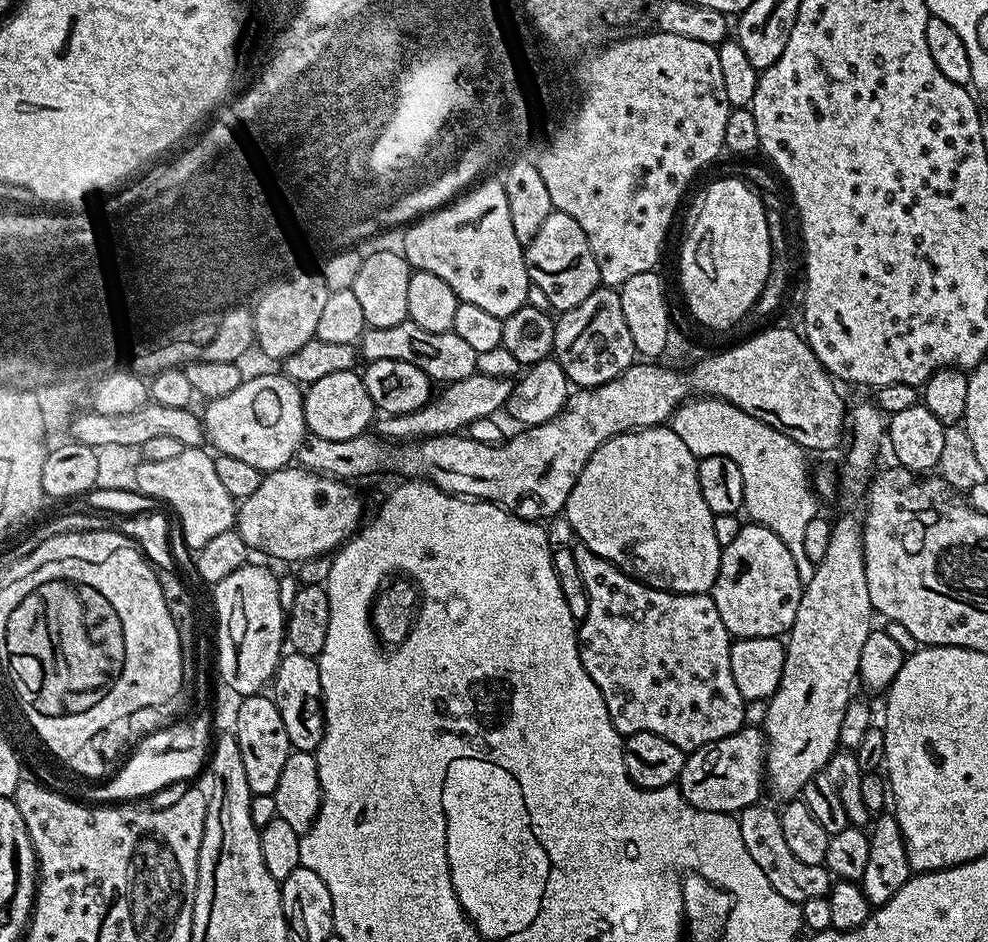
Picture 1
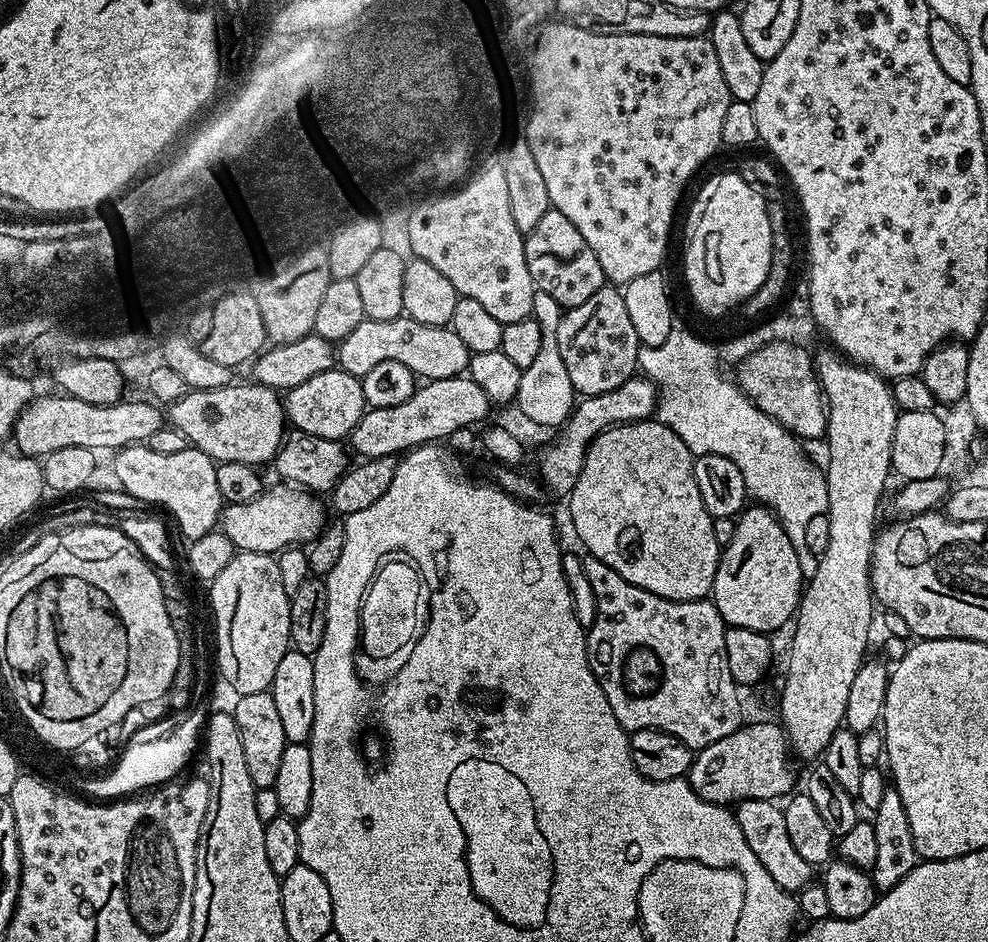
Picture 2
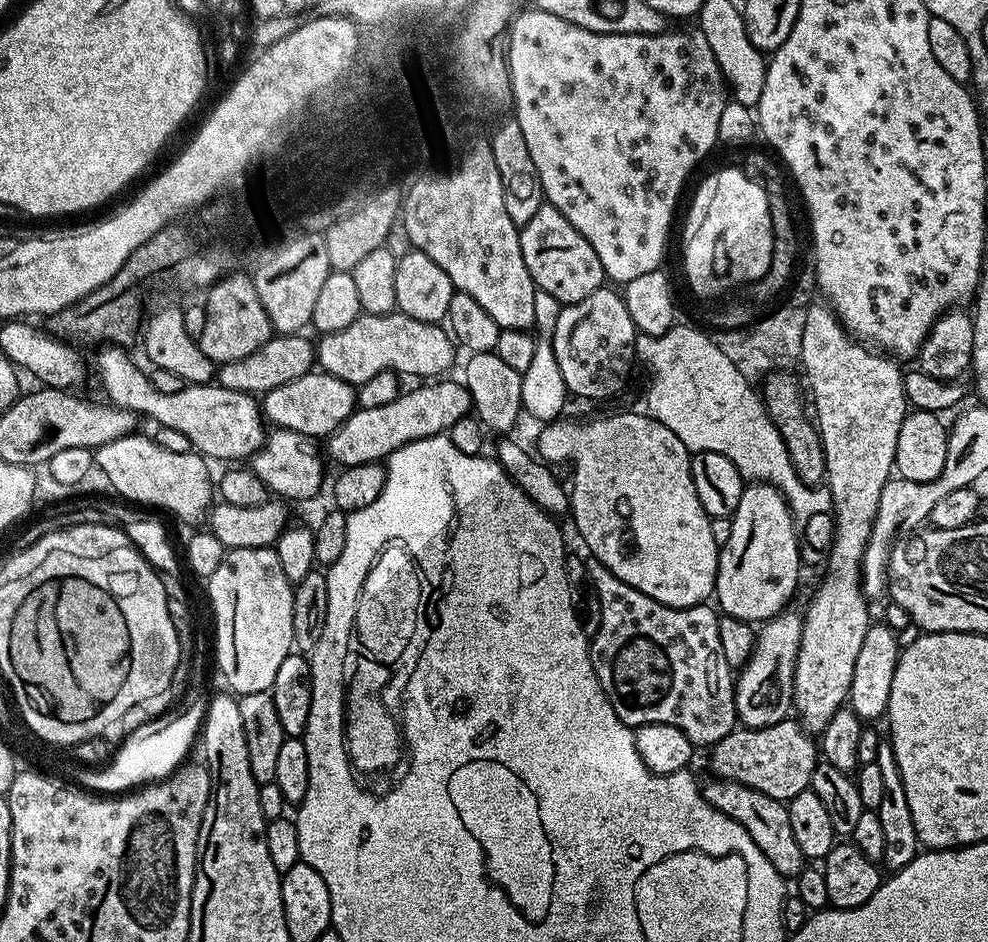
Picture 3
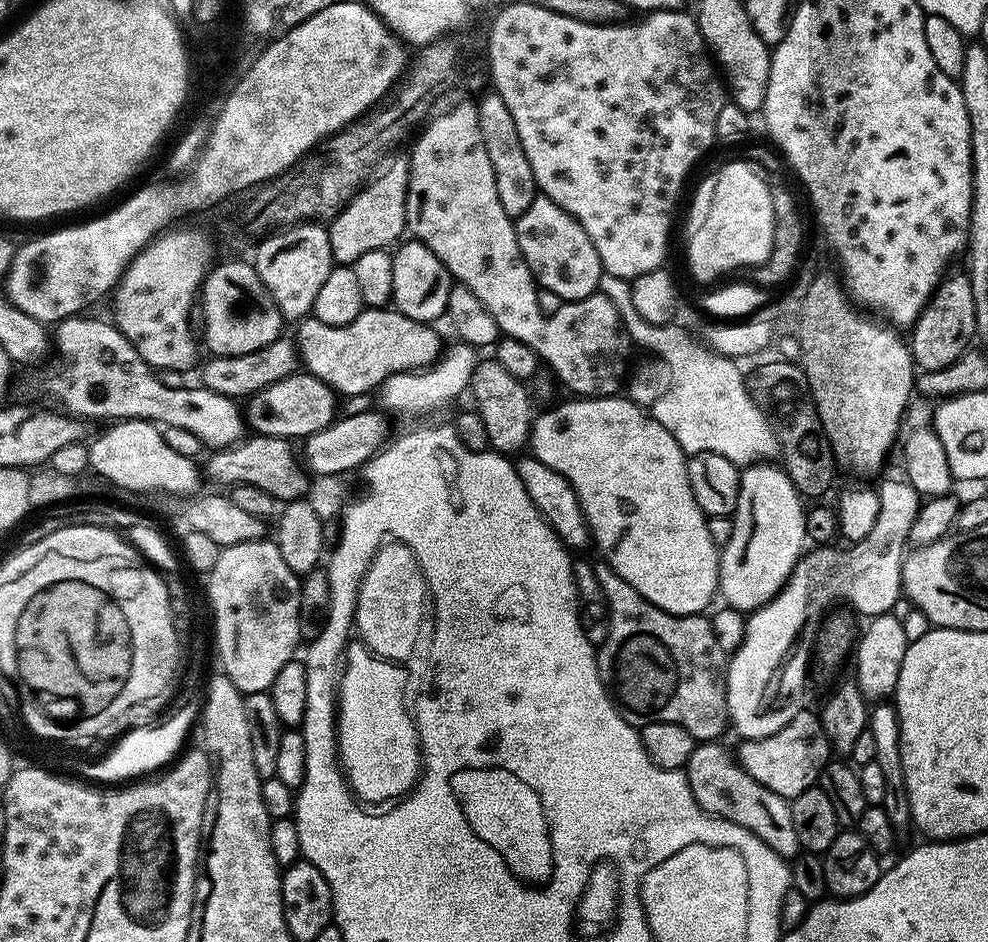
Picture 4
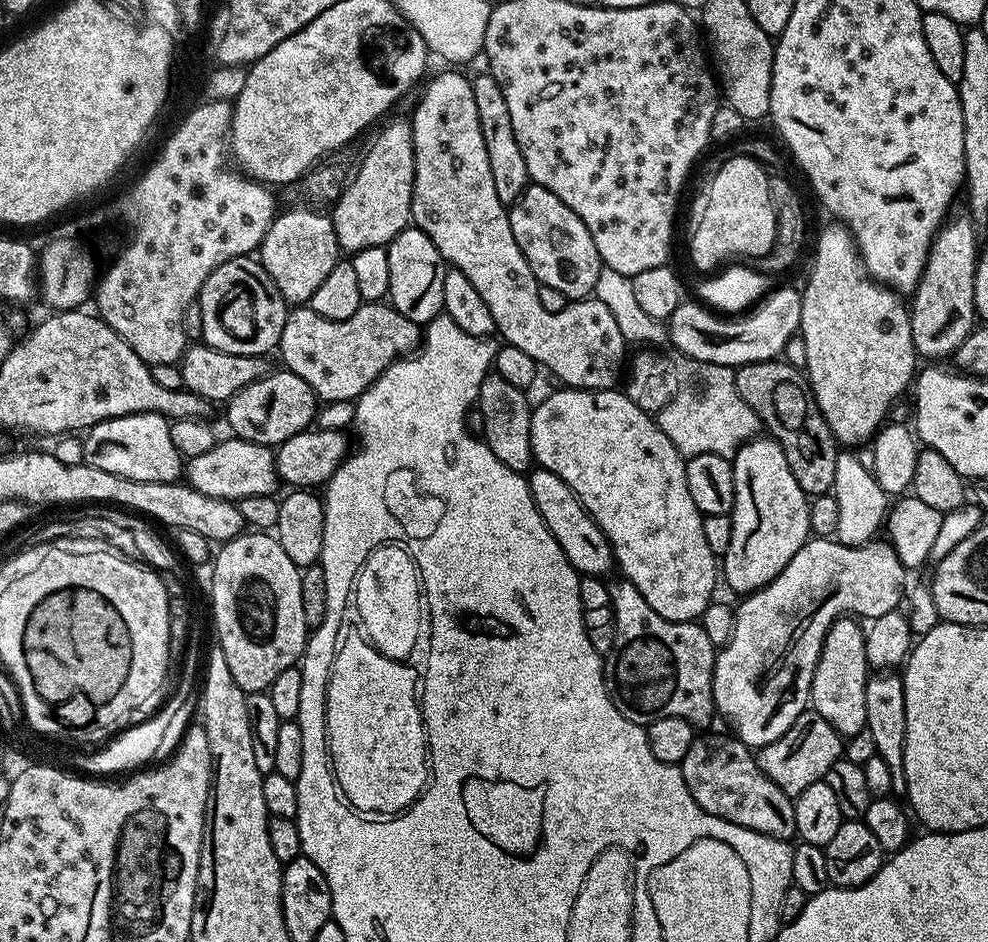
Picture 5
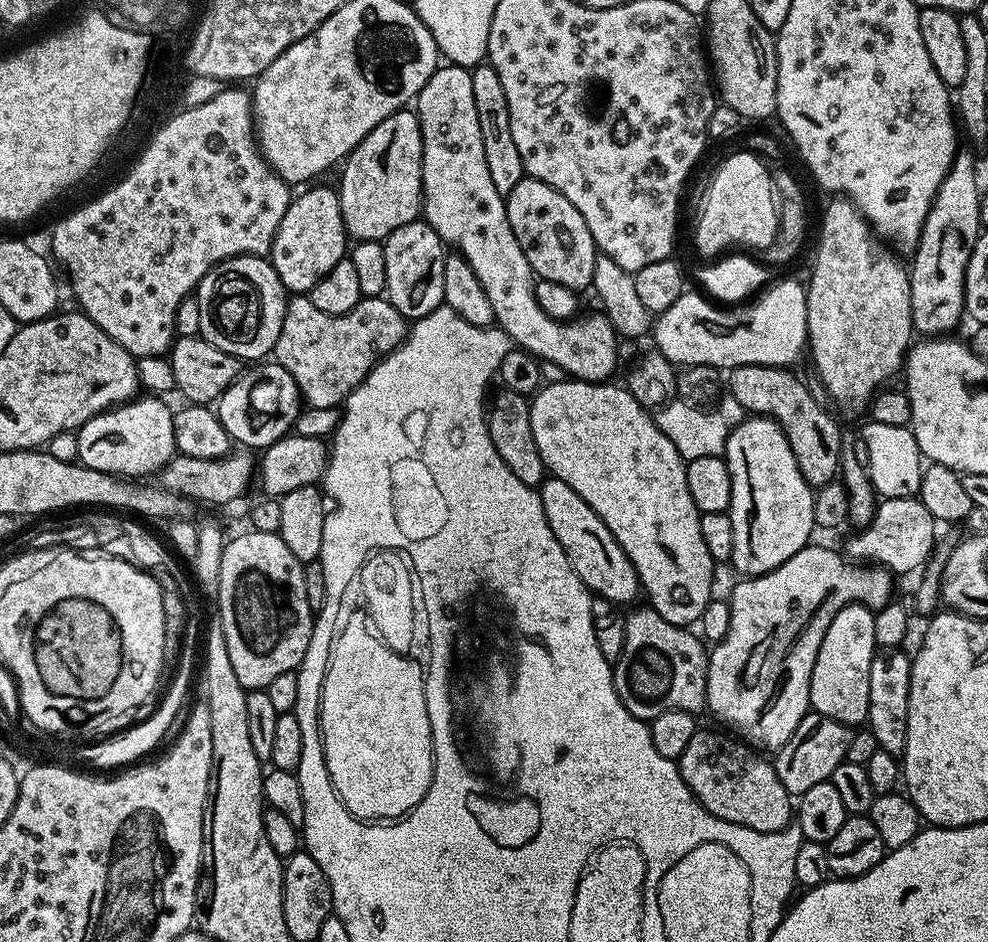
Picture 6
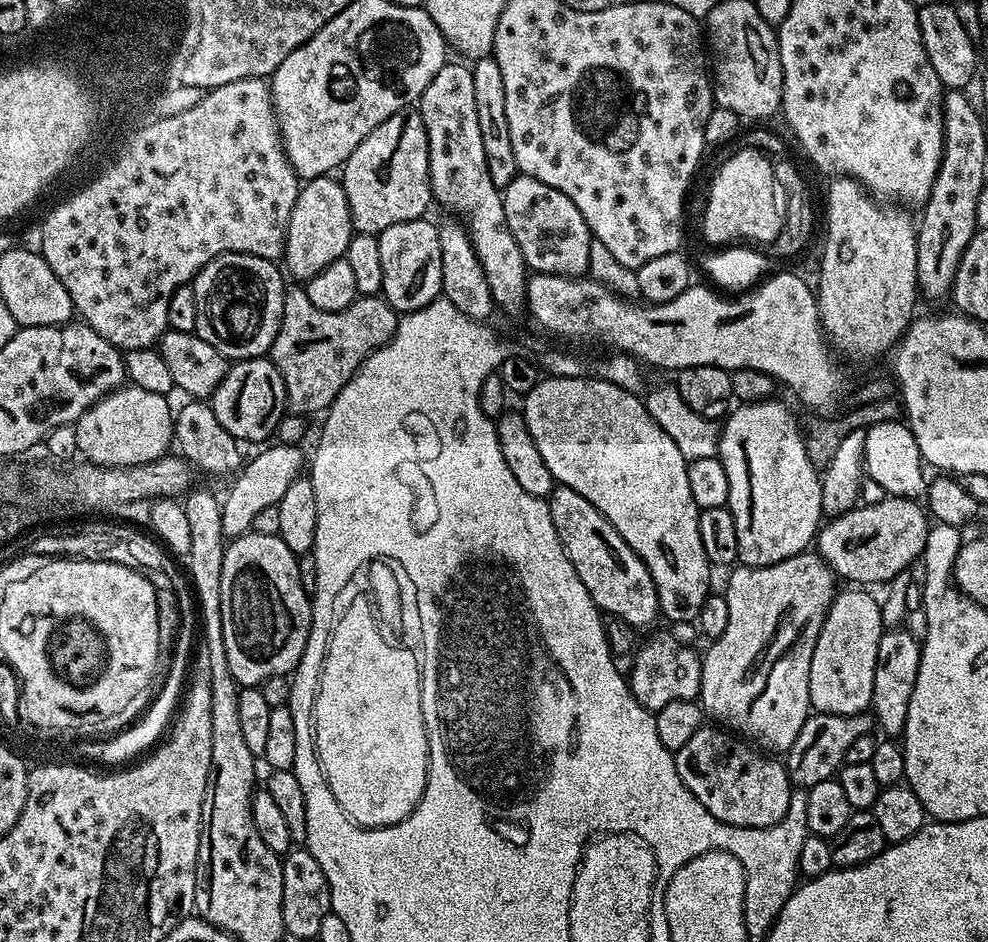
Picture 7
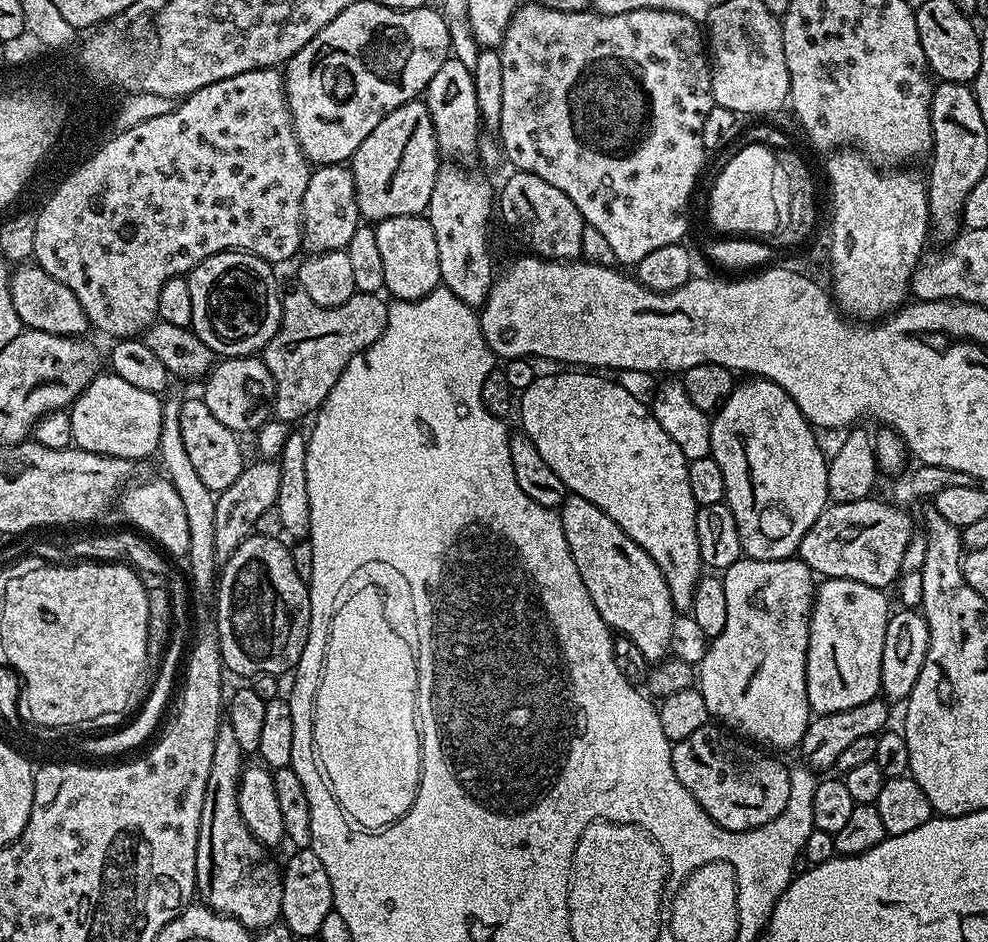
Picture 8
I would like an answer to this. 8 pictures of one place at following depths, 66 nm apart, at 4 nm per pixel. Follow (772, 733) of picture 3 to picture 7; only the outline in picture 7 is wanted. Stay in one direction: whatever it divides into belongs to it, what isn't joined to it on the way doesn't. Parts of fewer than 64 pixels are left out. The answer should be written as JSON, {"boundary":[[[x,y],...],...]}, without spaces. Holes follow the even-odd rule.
{"boundary":[[[816,712],[809,715],[808,720],[798,732],[798,736],[786,751],[786,767],[788,779],[793,785],[807,790],[818,782],[831,780],[839,773],[846,750],[857,738],[869,735],[873,731],[874,720],[871,715],[861,714],[859,716],[831,716],[829,712]]]}

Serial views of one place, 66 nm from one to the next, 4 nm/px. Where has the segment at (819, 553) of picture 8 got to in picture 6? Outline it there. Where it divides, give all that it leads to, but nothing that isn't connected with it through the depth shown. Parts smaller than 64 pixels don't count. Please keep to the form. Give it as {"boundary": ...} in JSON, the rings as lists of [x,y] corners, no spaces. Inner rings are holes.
{"boundary":[[[911,496],[884,498],[879,501],[872,521],[861,532],[856,532],[845,542],[843,551],[852,562],[867,562],[879,565],[892,574],[912,572],[924,567],[937,544],[938,522],[926,510],[926,506],[918,498]]]}

